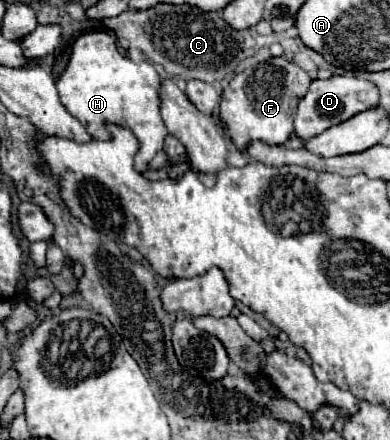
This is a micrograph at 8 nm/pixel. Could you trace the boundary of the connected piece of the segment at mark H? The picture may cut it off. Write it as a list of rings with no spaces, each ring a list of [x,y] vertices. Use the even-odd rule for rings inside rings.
[[[97,30],[97,32],[85,32],[81,34],[75,44],[73,44],[73,56],[69,58],[67,70],[59,76],[57,80],[57,90],[63,106],[81,122],[85,124],[87,132],[95,140],[111,140],[111,134],[107,130],[109,124],[129,128],[135,138],[139,140],[139,156],[135,156],[135,170],[145,172],[153,156],[163,148],[167,130],[159,114],[159,88],[161,88],[161,74],[151,62],[139,62],[135,64],[133,60],[121,56],[115,48],[115,36],[111,36],[107,30]]]

